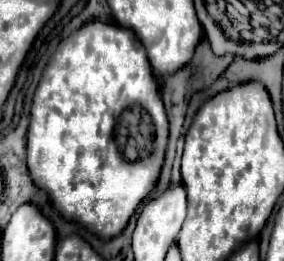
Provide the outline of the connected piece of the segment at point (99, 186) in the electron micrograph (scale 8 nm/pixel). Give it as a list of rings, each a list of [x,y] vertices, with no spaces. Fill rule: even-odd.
[[[102,21],[84,23],[78,31],[72,31],[66,39],[60,41],[48,65],[42,71],[42,79],[36,87],[32,99],[32,117],[28,127],[28,169],[32,179],[40,189],[44,189],[54,207],[68,221],[78,221],[86,225],[92,233],[102,239],[118,235],[138,203],[152,191],[158,181],[160,167],[164,163],[164,151],[168,141],[168,119],[158,95],[158,85],[148,65],[144,45],[134,31],[120,25],[110,25]],[[132,103],[142,105],[154,123],[154,151],[140,161],[126,161],[126,157],[116,151],[114,127],[118,115]]]

